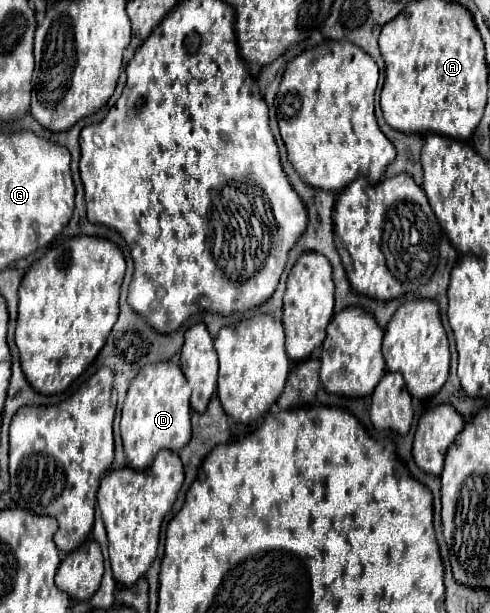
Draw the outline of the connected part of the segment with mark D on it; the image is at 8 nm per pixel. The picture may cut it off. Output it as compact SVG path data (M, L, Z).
M160 361L140 369L128 387L120 419L128 465L132 469L146 469L160 449L180 451L190 441L190 415L190 385L176 363Z

